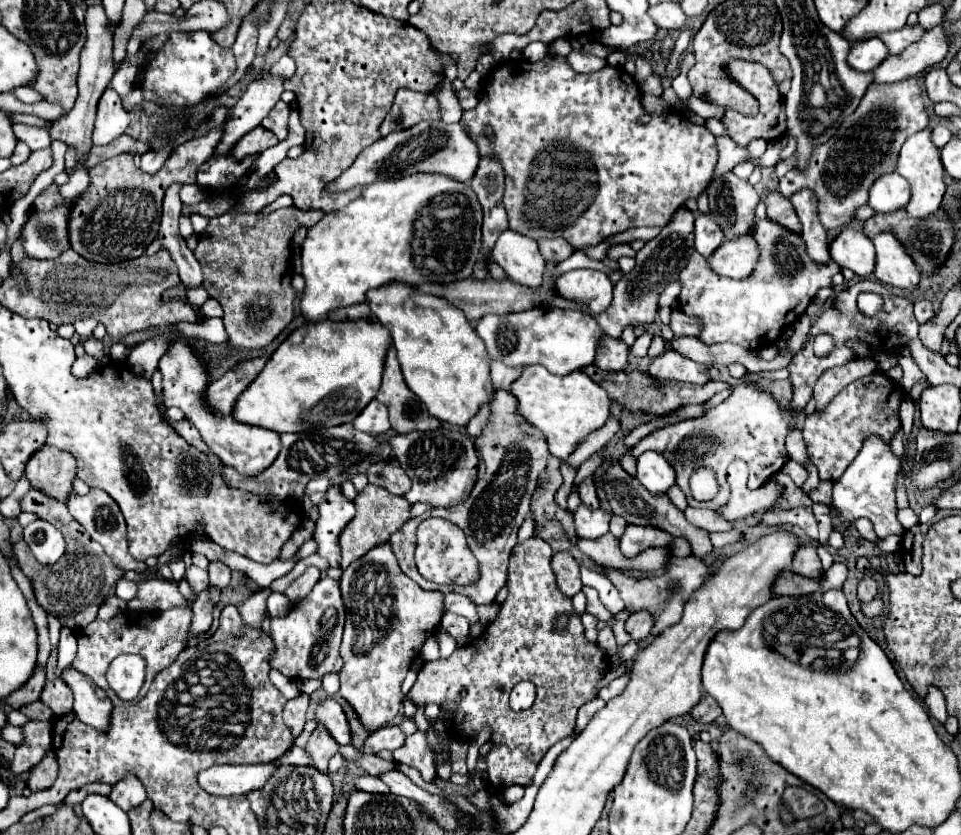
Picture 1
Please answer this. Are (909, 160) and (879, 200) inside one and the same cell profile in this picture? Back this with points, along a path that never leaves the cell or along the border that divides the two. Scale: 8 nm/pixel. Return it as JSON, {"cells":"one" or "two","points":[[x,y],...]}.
{"cells":"two","points":[[896,172],[902,174],[910,182],[911,190],[913,191],[913,195],[910,197],[910,202],[908,203],[908,205],[906,205],[905,209]]}

